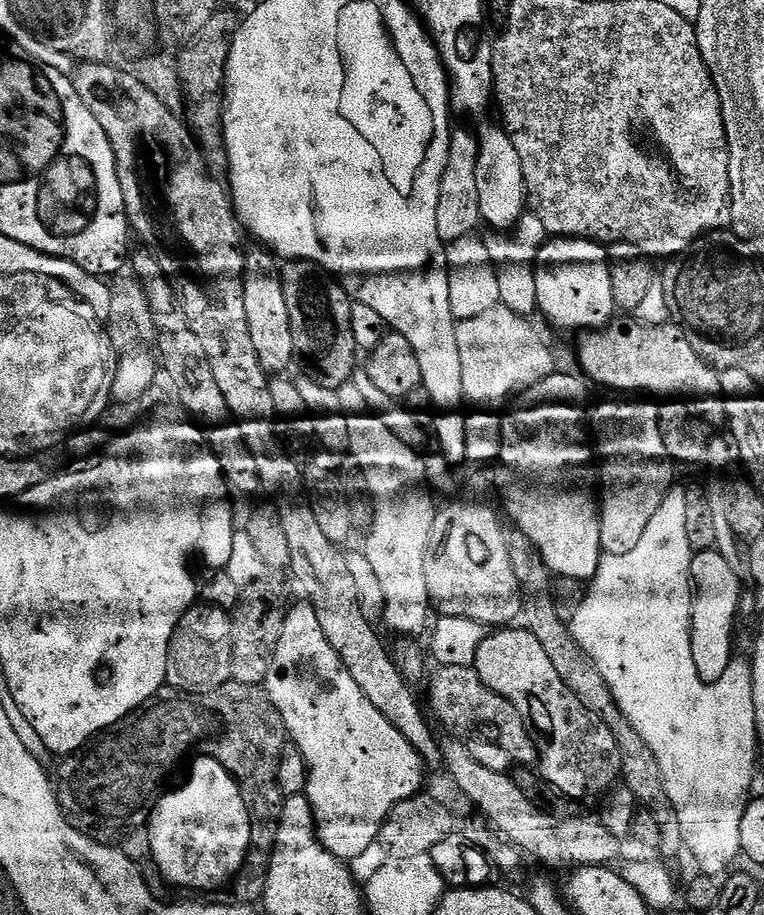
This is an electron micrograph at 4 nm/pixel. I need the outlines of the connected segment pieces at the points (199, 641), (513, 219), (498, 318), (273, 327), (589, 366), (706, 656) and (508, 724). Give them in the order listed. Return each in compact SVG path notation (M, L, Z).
M204 602L189 608L172 635L168 651L166 684L180 694L201 696L232 680L232 617Z
M488 124L478 132L476 178L481 221L492 230L514 229L526 212L526 193L518 150L503 127Z
M498 303L478 318L466 318L456 325L458 358L462 358L462 390L472 406L496 406L507 396L515 397L557 371L558 364L548 344L536 333L533 321Z
M257 248L245 255L244 288L246 317L250 339L261 366L268 374L284 374L289 371L292 360L297 359L294 334L290 330L290 314L286 307L284 288L280 281L278 264L273 253Z
M609 322L599 330L579 333L576 356L584 367L583 375L589 381L597 380L608 388L617 388L620 394L653 392L656 396L664 396L660 398L683 398L688 402L694 400L692 409L706 424L714 428L725 425L727 416L720 372L707 364L698 350L694 350L694 346L690 346L688 333L679 324L616 323Z
M717 549L697 552L692 557L693 584L691 630L694 666L708 684L719 685L722 674L733 667L732 630L740 604L740 580L729 560Z
M440 666L435 670L437 672L428 684L428 692L432 695L433 714L441 716L446 727L454 726L460 732L482 730L483 737L494 746L502 746L502 750L506 750L508 757L517 765L537 763L536 744L524 719L510 702L506 702L506 698L494 694L494 690L485 686L482 678L478 678L475 667Z

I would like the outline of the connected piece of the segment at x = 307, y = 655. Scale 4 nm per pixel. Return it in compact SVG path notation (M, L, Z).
M295 628L291 634L285 634L280 639L268 671L266 687L269 699L284 719L285 733L290 737L291 743L302 750L308 767L306 804L312 809L315 835L326 851L339 860L350 862L365 854L371 844L378 840L380 827L390 809L423 789L420 787L424 784L426 767L410 742L370 704L330 642L323 638L309 639L308 635L304 628Z

